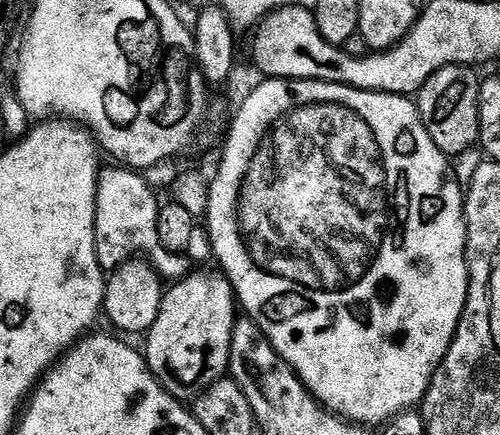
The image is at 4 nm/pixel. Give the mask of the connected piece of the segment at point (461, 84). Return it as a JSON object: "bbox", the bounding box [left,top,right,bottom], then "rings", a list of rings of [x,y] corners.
{"bbox":[414,64,481,158],"rings":[[[451,64],[442,70],[438,70],[429,80],[420,87],[414,103],[420,112],[422,122],[438,150],[442,150],[445,156],[457,158],[463,152],[475,149],[480,142],[480,115],[478,114],[478,102],[480,101],[481,77],[476,76],[477,69],[466,64]]]}

